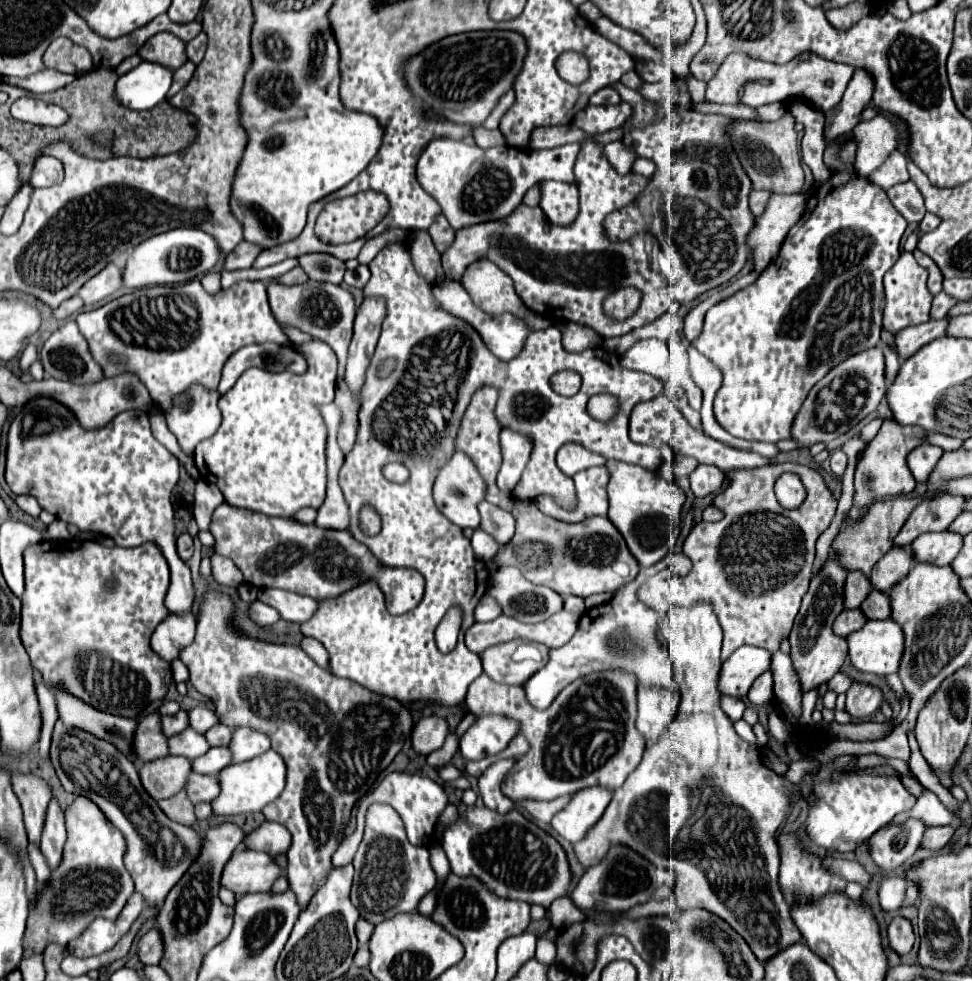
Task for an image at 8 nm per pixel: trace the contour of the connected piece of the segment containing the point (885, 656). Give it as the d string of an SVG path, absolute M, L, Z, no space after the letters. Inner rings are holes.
M870 619L860 631L848 635L850 661L856 669L878 675L892 675L904 653L904 631L894 619Z

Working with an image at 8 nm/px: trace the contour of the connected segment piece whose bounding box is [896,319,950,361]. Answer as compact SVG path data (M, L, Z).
M940 319L940 321L926 321L922 325L914 325L914 327L906 327L904 331L900 331L896 335L896 351L898 357L910 359L920 347L924 347L926 343L934 341L940 335L946 335L948 329L948 319Z

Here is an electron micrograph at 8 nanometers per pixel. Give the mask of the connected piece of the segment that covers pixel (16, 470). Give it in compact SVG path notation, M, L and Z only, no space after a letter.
M34 397L16 411L16 417L8 431L4 477L12 493L34 495L44 511L56 515L64 523L76 525L80 531L92 531L110 537L118 547L156 543L172 573L170 589L166 595L166 607L172 613L190 611L194 601L190 567L178 557L174 537L176 521L170 495L174 485L178 483L178 471L178 459L152 437L146 411L122 411L100 429L84 429L76 415L60 401L52 397Z

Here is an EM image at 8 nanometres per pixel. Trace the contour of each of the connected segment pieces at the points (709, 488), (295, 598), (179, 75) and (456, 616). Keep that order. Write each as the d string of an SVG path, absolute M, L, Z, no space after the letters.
M698 465L696 471L690 475L690 487L696 497L706 497L710 493L720 491L724 483L724 473L722 471L706 471L706 465Z
M260 589L258 599L282 615L286 621L304 623L318 611L318 601L298 593L288 593L284 589Z
M187 61L182 67L174 72L174 81L172 87L168 91L167 97L170 98L184 88L192 78L196 65L191 61Z
M451 607L446 613L446 617L440 621L436 629L436 645L442 653L450 653L456 647L456 637L460 630L460 619L462 611L459 607Z

